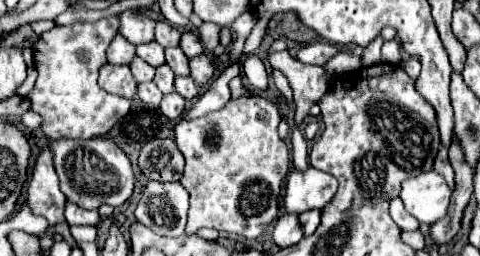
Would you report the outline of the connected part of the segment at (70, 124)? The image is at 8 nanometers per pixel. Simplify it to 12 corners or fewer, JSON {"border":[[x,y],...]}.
{"border":[[119,18],[35,42],[31,110],[49,140],[103,136],[131,100],[97,84]]}

